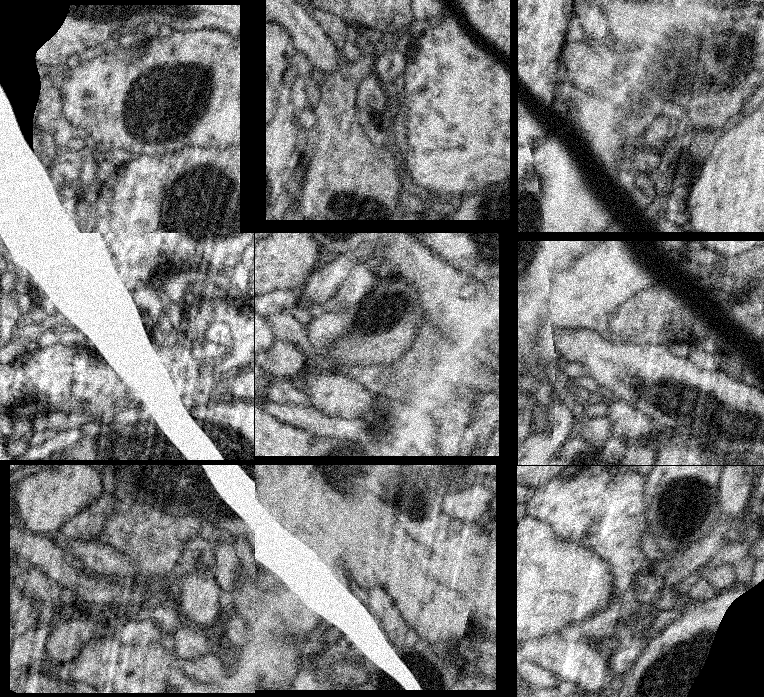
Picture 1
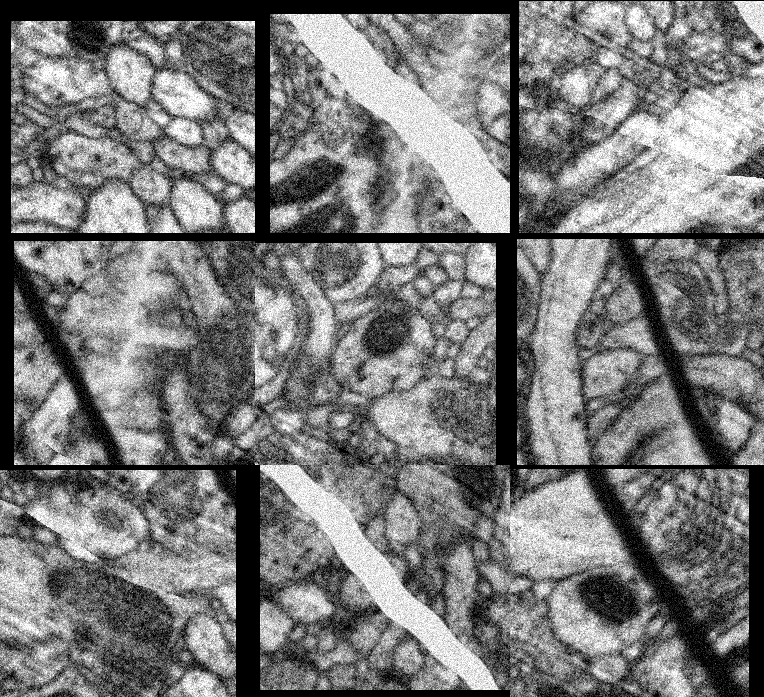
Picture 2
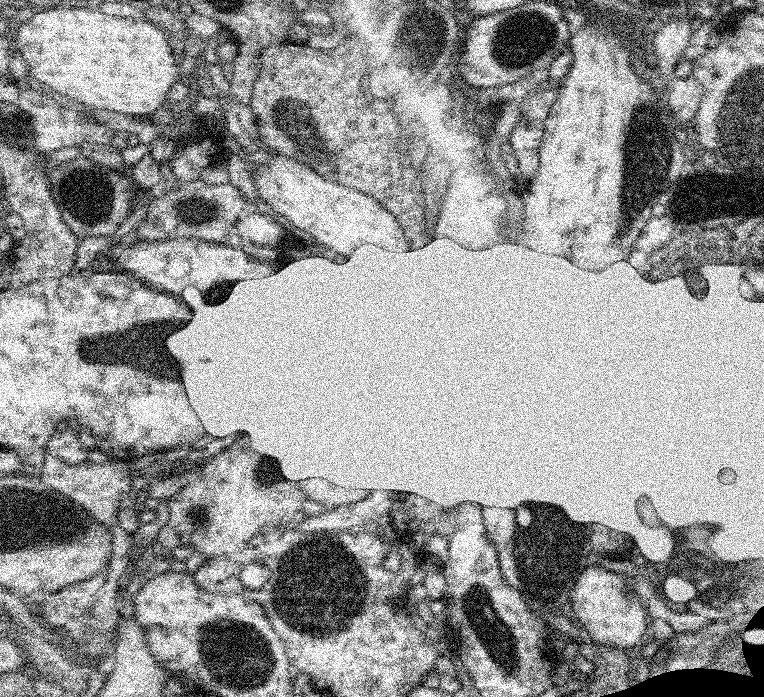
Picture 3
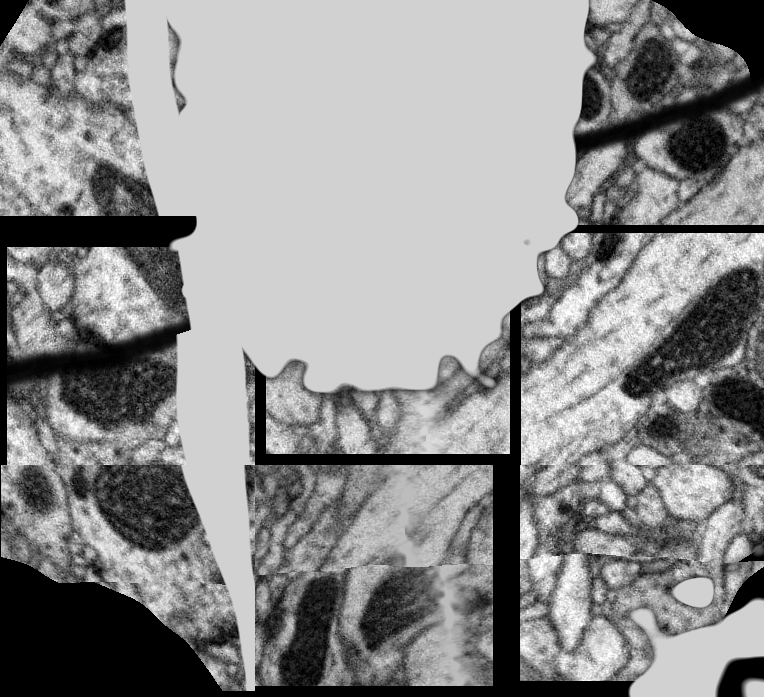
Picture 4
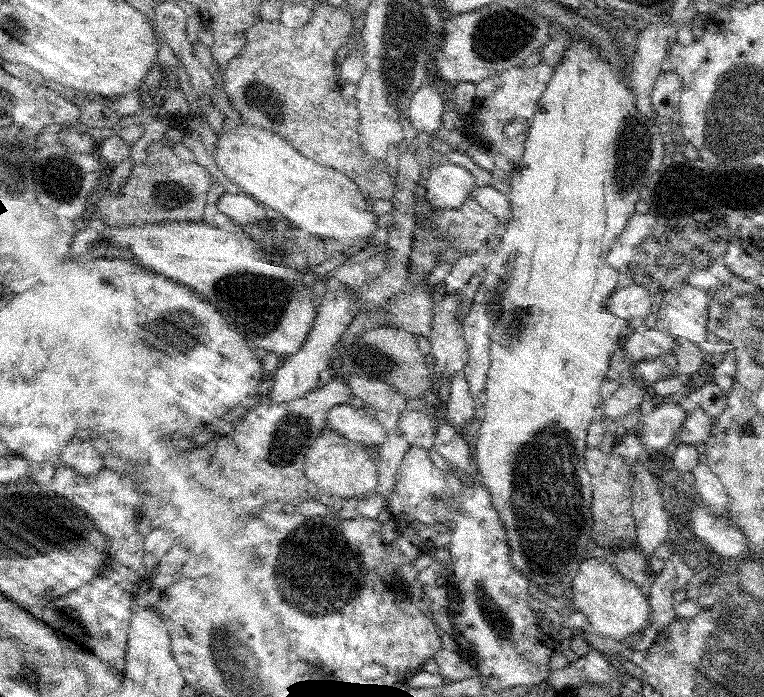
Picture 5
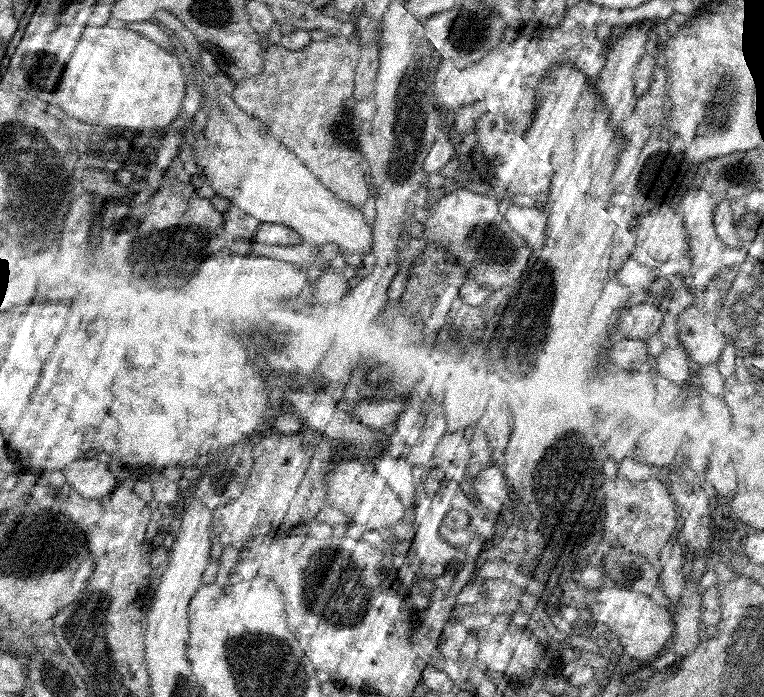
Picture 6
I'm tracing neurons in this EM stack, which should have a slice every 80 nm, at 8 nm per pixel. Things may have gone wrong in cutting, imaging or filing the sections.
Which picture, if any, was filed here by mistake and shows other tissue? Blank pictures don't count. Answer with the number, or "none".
2

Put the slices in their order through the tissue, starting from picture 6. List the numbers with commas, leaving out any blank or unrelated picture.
6, 1, 5, 3, 4

